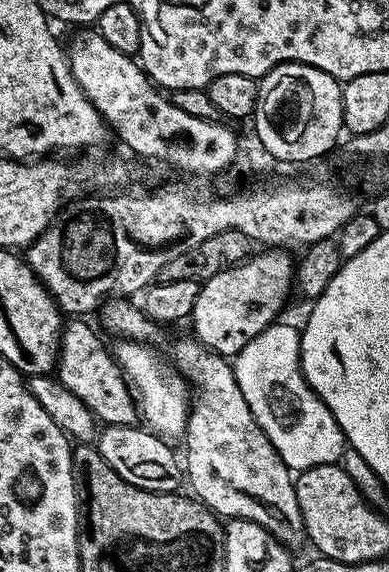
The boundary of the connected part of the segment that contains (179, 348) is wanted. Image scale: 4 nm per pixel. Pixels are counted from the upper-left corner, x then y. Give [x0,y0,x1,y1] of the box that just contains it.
[171,337,307,549]

